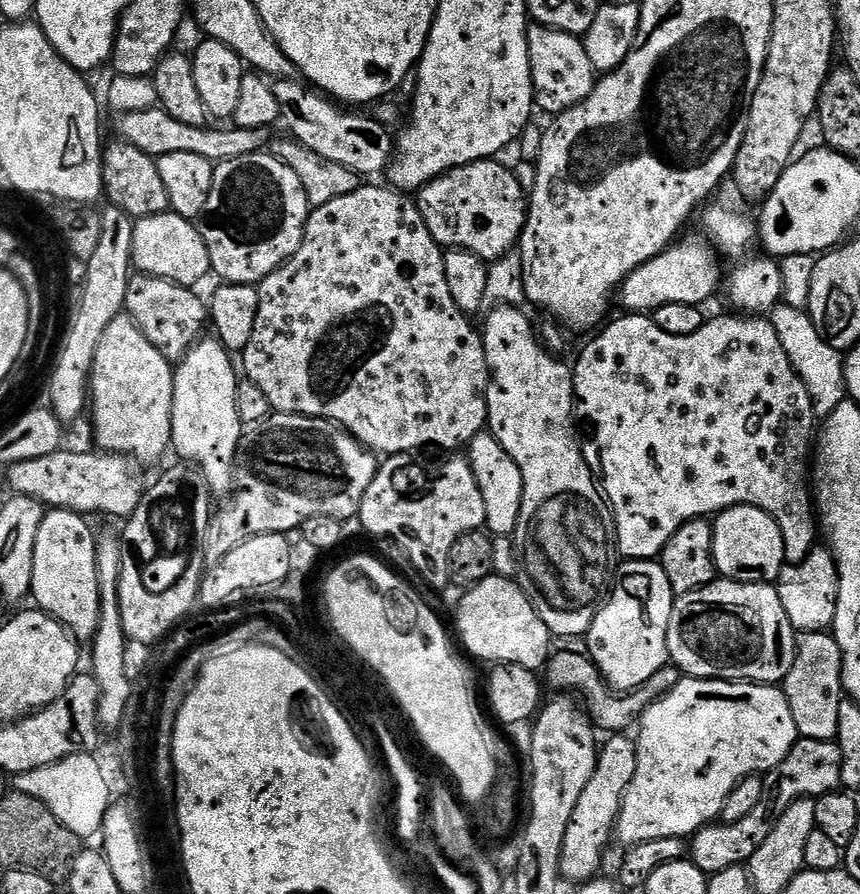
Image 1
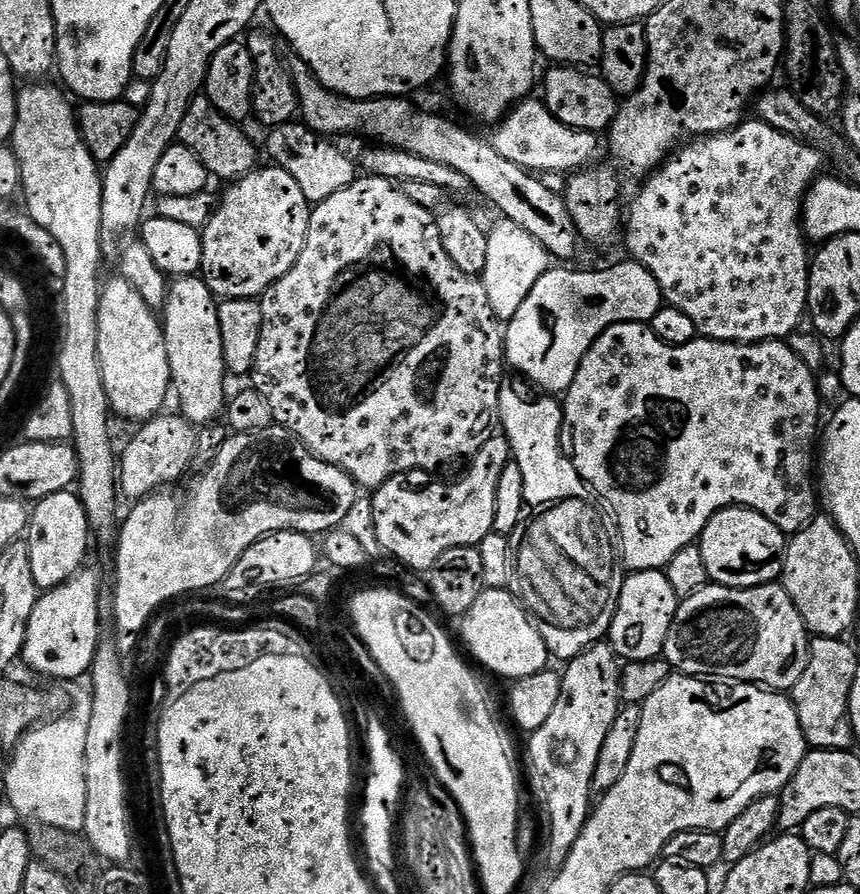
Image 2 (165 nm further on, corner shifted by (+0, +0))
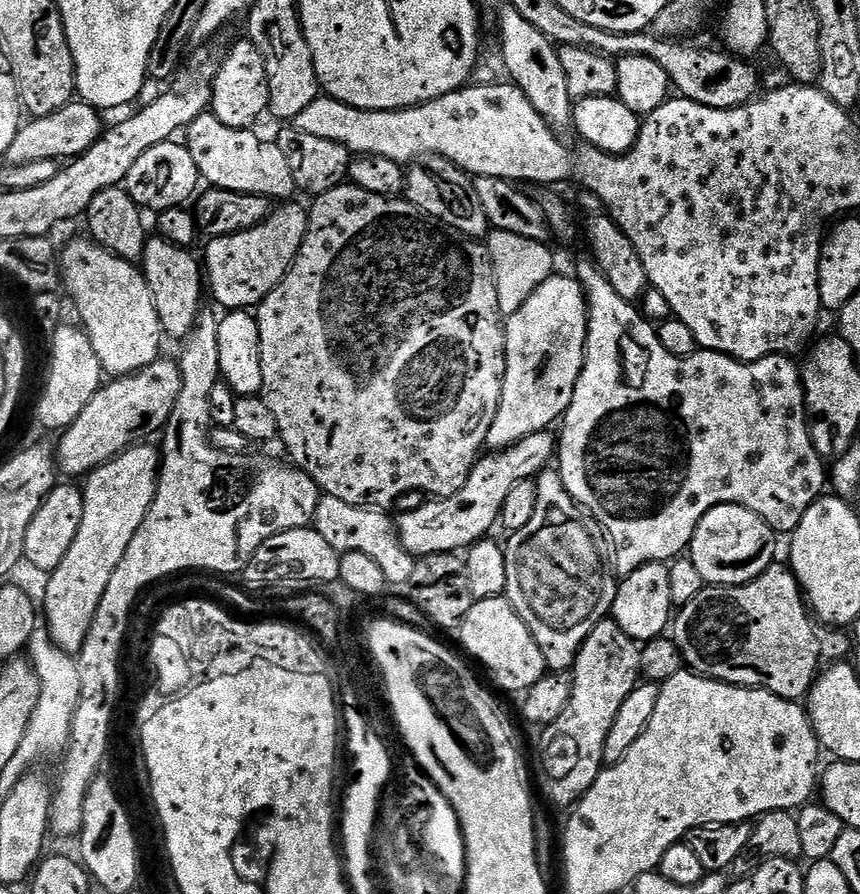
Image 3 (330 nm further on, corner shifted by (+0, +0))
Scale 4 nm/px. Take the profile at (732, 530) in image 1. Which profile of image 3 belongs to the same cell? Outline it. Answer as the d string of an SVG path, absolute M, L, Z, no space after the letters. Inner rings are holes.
M719 504L704 515L702 522L698 522L690 555L705 585L745 584L772 567L777 559L776 539L777 533L758 514L746 510L741 504Z

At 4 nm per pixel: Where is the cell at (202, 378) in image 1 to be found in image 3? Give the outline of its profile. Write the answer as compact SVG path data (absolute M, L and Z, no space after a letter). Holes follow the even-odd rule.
M149 239L144 247L142 271L148 280L150 294L154 298L154 310L158 310L161 329L168 332L177 342L187 337L191 328L196 325L196 317L202 311L200 305L200 284L202 288L202 264L192 257L193 253L186 248L174 246L169 240Z

